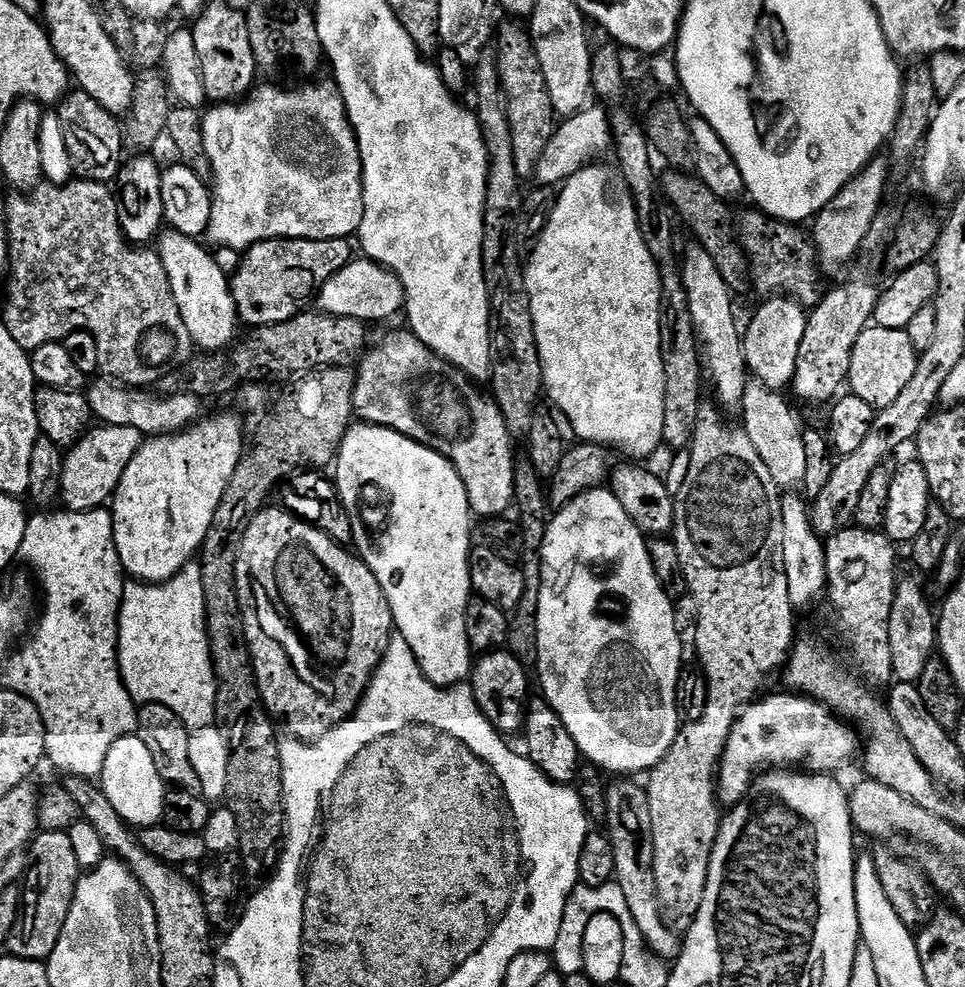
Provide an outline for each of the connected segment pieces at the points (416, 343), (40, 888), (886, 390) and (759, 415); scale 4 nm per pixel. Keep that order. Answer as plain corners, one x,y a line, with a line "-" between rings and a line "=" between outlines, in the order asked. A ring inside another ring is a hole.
403,330
404,332
392,332
380,345
369,347
365,351
362,359
358,364
358,371
356,372
356,385
354,386
354,406
352,407
353,413
363,423
377,424
383,428
392,428
398,434
402,434
406,438
410,438
414,442
418,442
422,446
426,446
430,450
434,450
438,454
442,454
454,466
454,470
458,470
458,474
462,478
462,482
466,486
466,494
468,495
468,505
472,507
473,513
477,517
484,516
483,518
500,518
505,515
504,512
513,507
513,496
515,494
515,470
517,461
512,460
512,444
514,438
509,435
506,422
502,418
500,408
492,399
491,395
479,392
477,385
469,380
464,373
459,372
453,364
447,364
446,361
438,354
434,354
431,350
417,338
411,330
=
41,831
30,845
30,863
22,884
20,920
6,945
11,955
47,961
48,956
54,954
54,946
58,946
62,926
66,926
66,914
70,914
76,883
81,875
82,869
68,833
=
869,326
864,329
864,333
854,346
846,381
847,387
851,395
862,398
862,402
870,402
872,408
877,410
885,408
890,406
890,402
894,402
894,398
898,398
898,394
902,394
910,378
914,378
917,359
918,353
905,329
890,330
=
750,382
744,391
742,427
750,442
758,450
758,458
766,462
774,482
782,490
796,490
803,485
806,478
806,446
800,420
792,413
792,408
783,400
779,391
767,388
766,385

